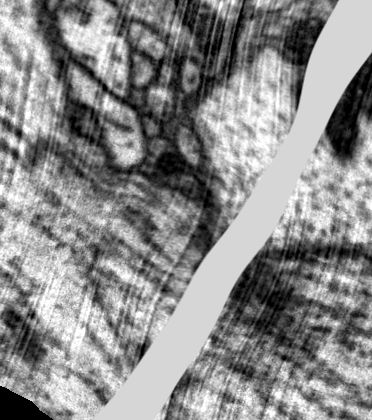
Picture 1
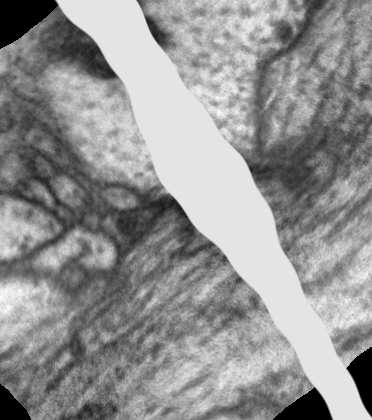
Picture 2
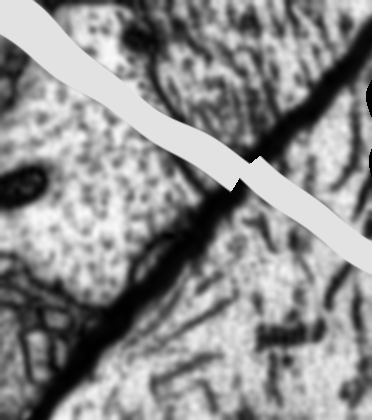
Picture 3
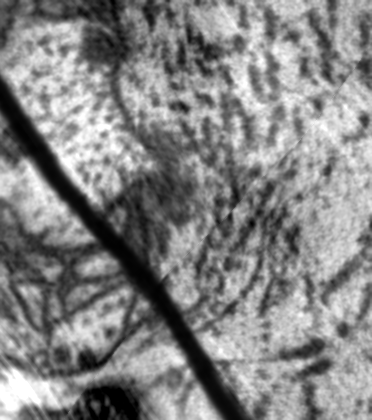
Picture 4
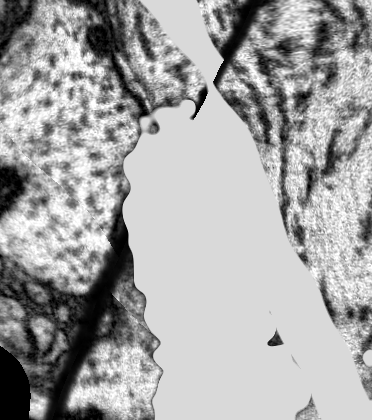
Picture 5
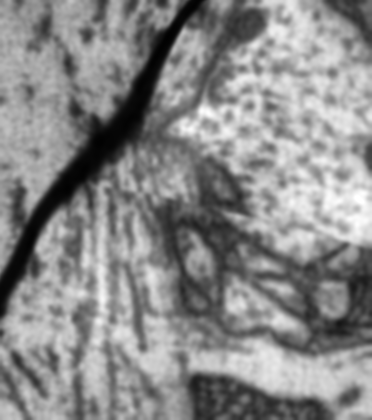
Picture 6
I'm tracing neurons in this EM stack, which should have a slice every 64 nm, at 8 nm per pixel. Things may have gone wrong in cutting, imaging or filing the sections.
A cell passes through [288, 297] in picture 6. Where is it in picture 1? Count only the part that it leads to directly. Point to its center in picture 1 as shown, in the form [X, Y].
[143, 71]

